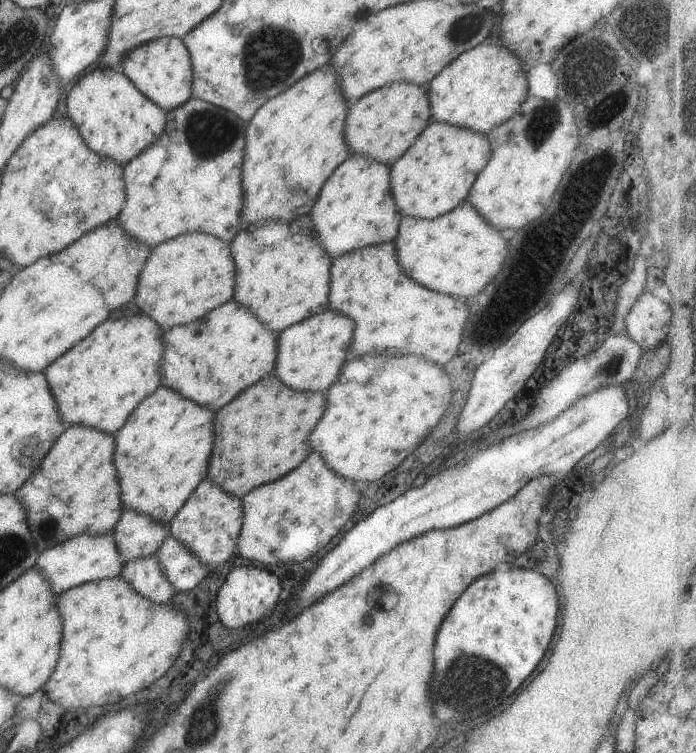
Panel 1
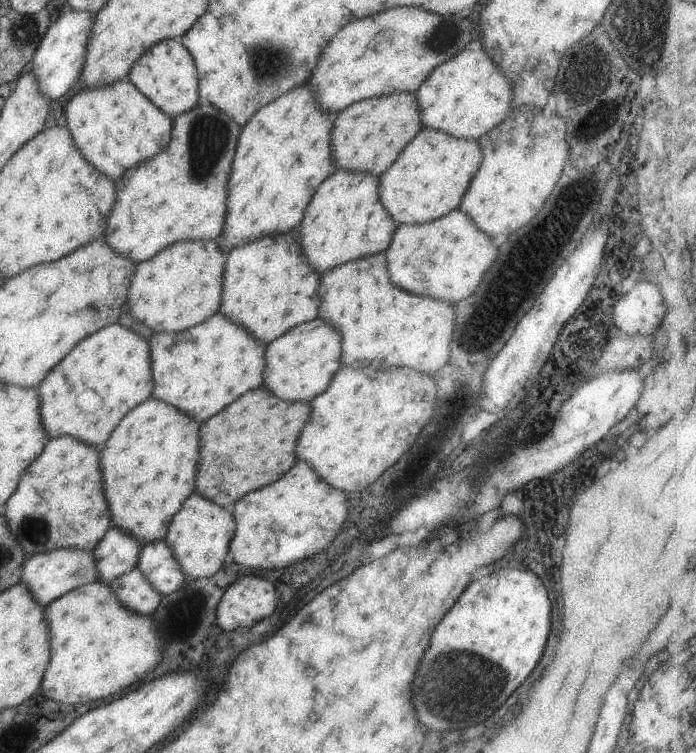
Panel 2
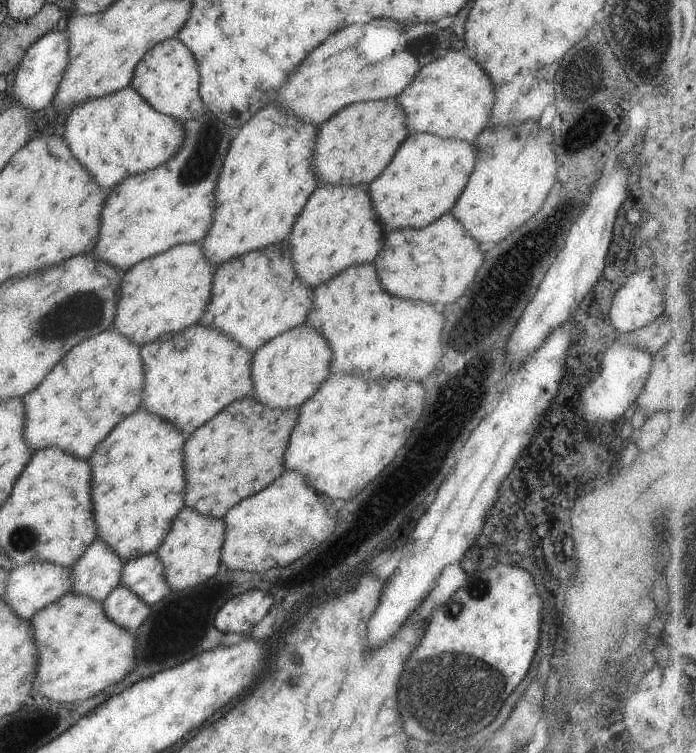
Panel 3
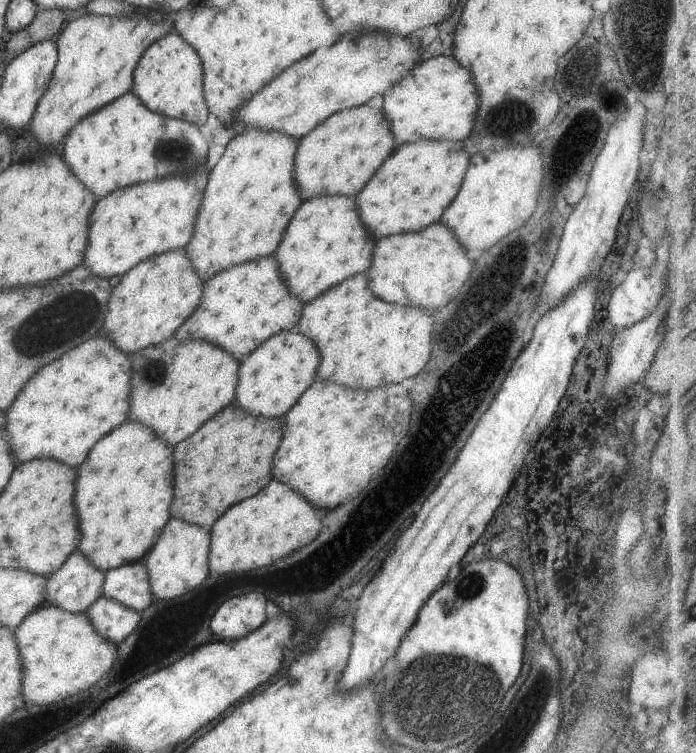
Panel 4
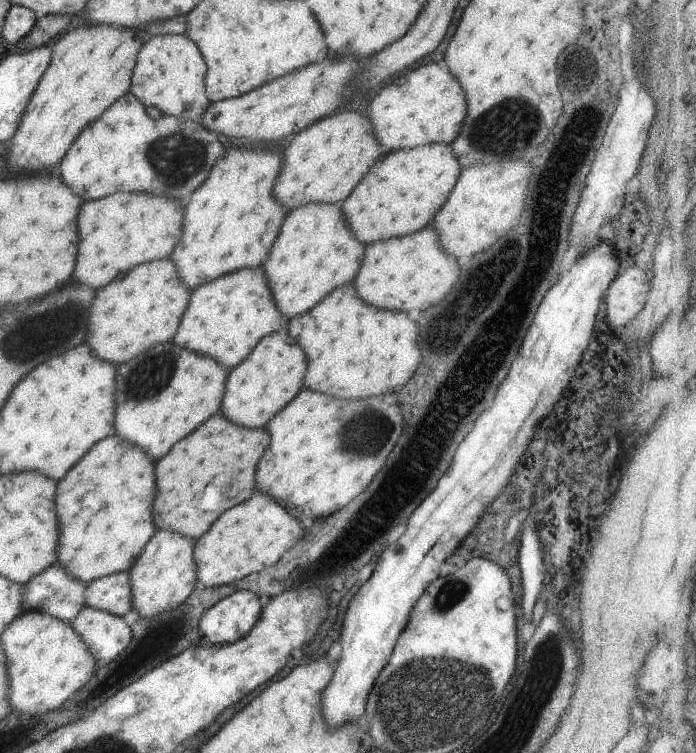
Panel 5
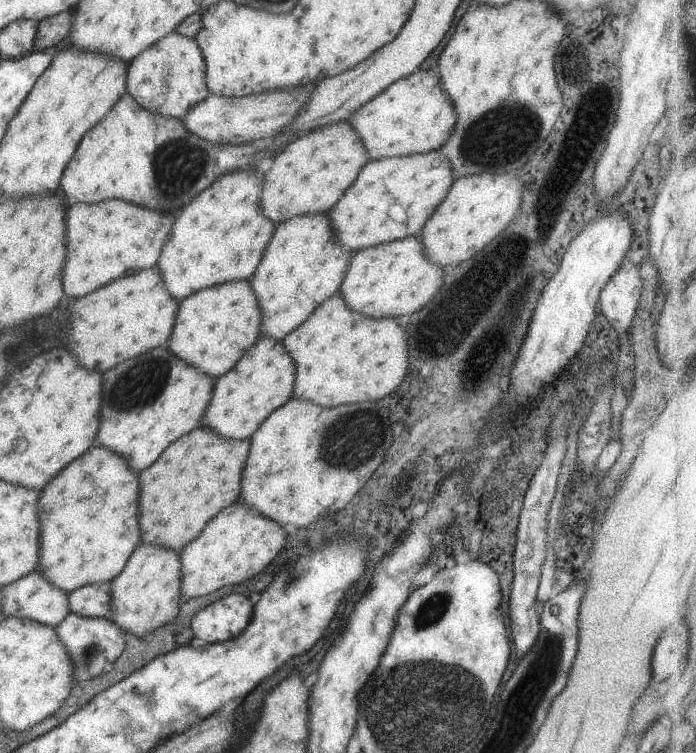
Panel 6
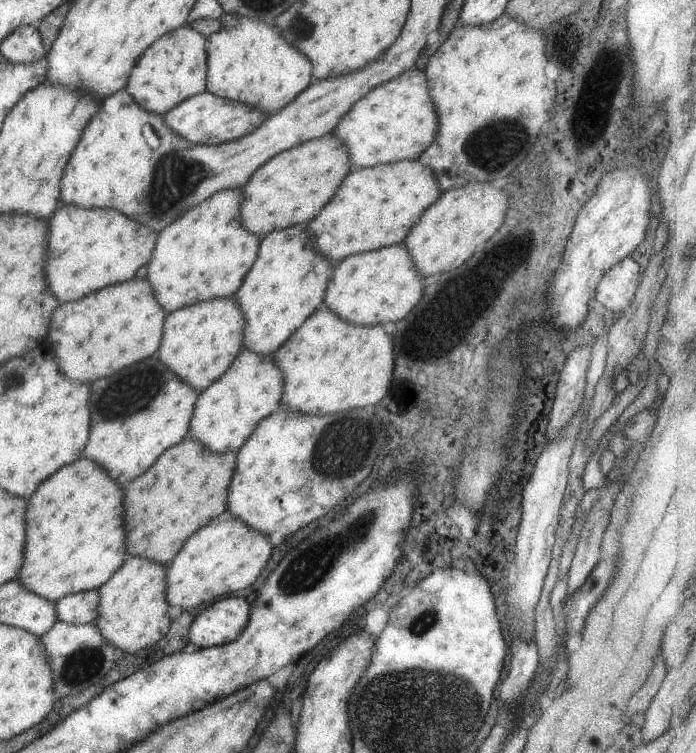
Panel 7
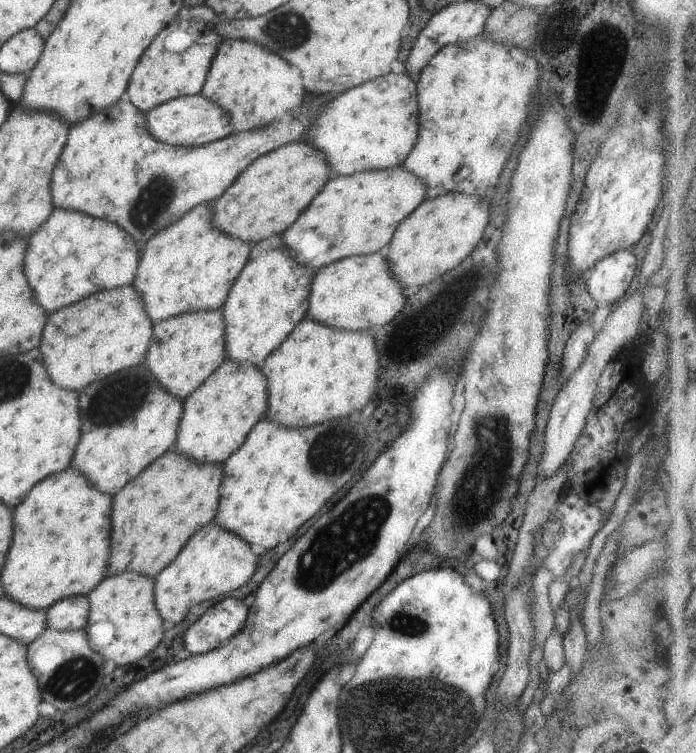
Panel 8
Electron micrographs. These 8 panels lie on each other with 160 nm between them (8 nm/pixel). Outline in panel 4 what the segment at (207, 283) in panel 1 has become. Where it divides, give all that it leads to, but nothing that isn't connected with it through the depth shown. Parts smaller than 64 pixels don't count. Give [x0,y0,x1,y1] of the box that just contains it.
[98,249,202,355]

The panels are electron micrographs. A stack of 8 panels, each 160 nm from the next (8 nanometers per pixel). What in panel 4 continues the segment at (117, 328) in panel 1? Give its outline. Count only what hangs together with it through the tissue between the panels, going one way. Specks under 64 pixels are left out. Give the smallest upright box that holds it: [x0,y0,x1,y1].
[4,334,131,466]

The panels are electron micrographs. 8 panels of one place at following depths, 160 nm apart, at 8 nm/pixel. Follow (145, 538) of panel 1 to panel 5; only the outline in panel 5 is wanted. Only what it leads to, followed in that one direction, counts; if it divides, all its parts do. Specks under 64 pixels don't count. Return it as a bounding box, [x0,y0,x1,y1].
[22,562,86,622]

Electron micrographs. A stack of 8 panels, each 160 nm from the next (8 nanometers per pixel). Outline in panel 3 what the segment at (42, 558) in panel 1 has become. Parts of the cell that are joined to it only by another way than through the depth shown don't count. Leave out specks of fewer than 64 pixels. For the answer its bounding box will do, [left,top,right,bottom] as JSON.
[1,561,72,620]

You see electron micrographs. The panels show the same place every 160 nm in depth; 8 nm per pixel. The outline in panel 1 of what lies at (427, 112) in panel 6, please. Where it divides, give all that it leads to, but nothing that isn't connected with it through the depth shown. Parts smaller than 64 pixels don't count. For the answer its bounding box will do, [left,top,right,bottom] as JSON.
[425,45,528,134]

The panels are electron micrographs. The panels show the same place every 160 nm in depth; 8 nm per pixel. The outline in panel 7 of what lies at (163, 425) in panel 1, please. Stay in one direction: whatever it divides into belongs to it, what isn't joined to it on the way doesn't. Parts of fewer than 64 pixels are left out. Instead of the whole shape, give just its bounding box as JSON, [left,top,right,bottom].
[15,456,124,602]

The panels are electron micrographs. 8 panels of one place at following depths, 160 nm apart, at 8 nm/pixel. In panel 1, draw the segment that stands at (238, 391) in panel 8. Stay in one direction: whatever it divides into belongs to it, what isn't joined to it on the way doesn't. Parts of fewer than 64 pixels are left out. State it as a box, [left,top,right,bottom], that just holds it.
[273,309,353,392]

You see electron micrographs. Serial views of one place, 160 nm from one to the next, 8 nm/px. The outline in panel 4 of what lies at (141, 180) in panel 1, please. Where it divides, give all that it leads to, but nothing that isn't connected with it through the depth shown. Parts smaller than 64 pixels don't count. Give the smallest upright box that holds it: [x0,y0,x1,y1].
[83,163,209,279]

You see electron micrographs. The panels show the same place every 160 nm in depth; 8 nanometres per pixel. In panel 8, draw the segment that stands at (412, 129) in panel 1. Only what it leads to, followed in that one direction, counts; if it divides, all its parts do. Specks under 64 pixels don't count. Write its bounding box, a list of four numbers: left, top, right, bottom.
[209,142,329,245]

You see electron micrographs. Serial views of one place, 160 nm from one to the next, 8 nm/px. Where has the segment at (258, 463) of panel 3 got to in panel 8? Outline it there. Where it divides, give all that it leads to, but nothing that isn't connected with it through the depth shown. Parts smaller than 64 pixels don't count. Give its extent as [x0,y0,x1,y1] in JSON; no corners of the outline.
[107,448,221,578]

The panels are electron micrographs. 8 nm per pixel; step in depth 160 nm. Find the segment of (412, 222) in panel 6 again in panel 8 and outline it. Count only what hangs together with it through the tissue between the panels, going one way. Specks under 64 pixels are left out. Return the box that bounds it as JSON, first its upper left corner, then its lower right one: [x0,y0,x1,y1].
[283,166,424,270]

